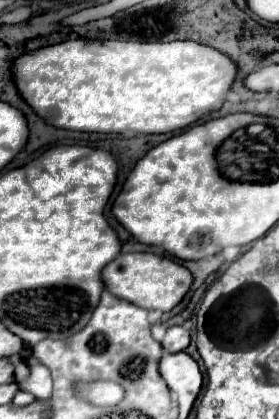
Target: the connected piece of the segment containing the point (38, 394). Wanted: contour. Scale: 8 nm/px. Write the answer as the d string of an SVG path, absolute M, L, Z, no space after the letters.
M26 359L30 375L18 387L26 393L32 393L36 401L46 403L52 397L53 385L50 371L38 359Z

